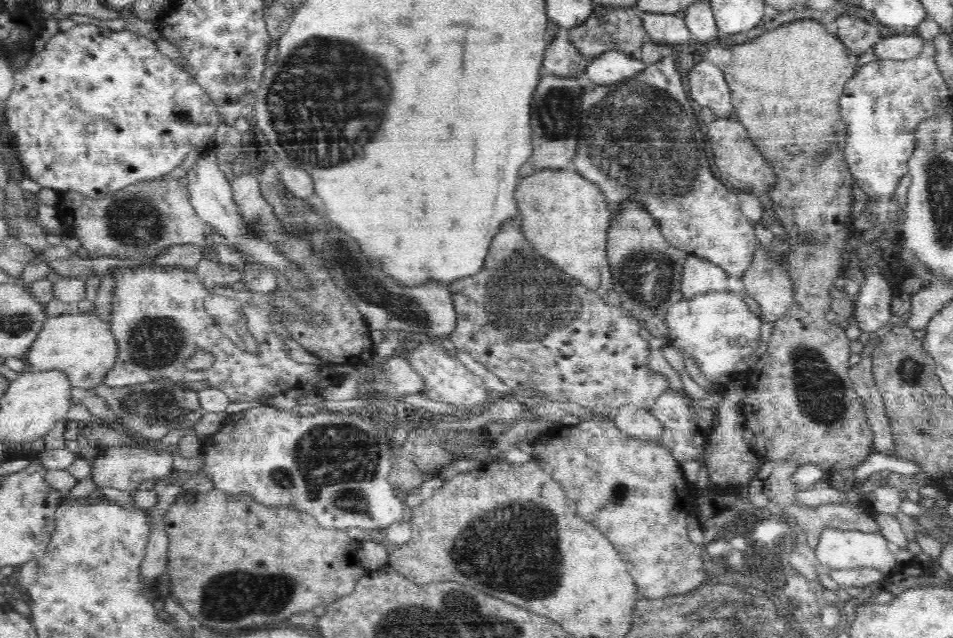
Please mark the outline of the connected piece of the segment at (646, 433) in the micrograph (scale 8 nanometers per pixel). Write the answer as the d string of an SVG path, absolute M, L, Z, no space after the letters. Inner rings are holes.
M624 404L613 421L624 434L642 440L656 441L663 431L662 423L651 411L637 405Z

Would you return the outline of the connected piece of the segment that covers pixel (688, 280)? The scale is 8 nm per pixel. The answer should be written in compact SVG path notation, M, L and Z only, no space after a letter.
M690 255L683 266L681 278L682 298L689 299L700 293L728 291L734 284L729 274L704 257Z

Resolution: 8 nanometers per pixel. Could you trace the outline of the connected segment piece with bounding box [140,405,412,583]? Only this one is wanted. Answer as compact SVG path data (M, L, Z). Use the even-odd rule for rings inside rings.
M268 405L249 408L234 415L232 422L218 432L202 439L204 466L198 472L180 473L174 484L159 486L157 503L150 508L152 528L140 566L140 575L146 583L165 579L168 566L168 537L165 532L164 513L176 503L182 494L182 487L197 475L208 475L212 487L226 495L251 496L260 504L268 506L290 506L314 516L320 526L328 529L347 530L357 527L367 532L373 529L385 530L394 522L411 522L411 510L395 493L389 477L392 471L390 439L382 422L377 422L363 412L325 412L299 416L291 411L275 409Z

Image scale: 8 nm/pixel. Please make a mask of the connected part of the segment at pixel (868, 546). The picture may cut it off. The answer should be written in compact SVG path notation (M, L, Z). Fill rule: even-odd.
M825 529L815 555L821 566L829 570L846 570L846 568L876 568L888 576L900 567L900 561L888 546L890 544L878 533L860 531L840 531L840 529Z

